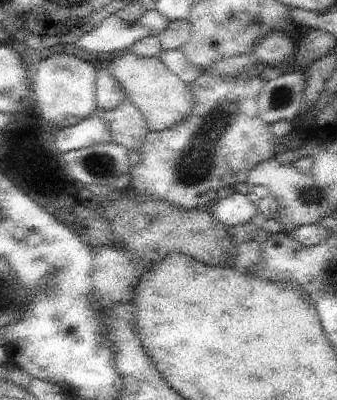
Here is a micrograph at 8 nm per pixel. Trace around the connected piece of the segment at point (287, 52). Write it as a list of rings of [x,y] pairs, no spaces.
[[[274,30],[254,42],[252,56],[258,62],[262,62],[262,66],[280,70],[280,74],[292,74],[296,70],[304,72],[302,68],[292,68],[292,64],[290,64],[290,60],[294,58],[294,50],[296,50],[296,46],[290,42],[290,38],[286,38],[284,32]]]

